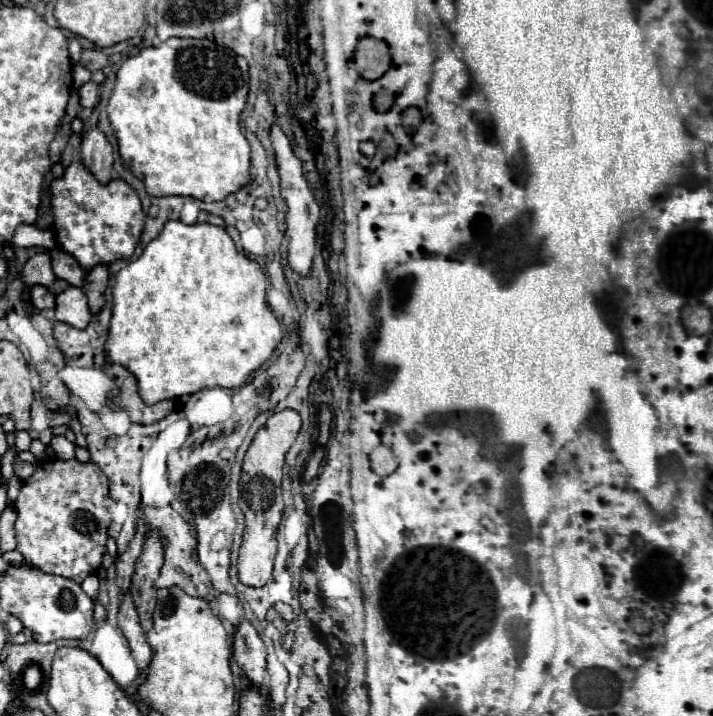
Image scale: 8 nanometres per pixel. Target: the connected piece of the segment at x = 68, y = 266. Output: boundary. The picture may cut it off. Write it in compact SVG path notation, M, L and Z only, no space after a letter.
M52 248L52 250L50 250L50 256L52 256L54 274L56 274L58 278L70 282L72 286L82 286L82 284L84 284L86 272L80 268L80 264L78 264L70 254L66 254L66 252L60 250L60 248Z

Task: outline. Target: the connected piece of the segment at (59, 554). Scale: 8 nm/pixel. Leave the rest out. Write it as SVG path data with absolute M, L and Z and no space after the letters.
M44 460L36 466L36 472L22 482L20 496L14 502L14 508L18 512L16 518L16 550L24 556L24 560L36 568L40 568L46 574L56 574L70 578L78 584L90 574L94 574L102 566L102 556L106 552L106 540L108 540L108 526L110 526L110 514L108 514L108 478L102 474L100 466L94 462L78 462L74 460Z

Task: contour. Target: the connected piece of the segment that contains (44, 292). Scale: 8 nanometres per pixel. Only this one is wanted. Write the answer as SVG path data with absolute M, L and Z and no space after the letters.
M36 284L30 288L30 298L32 298L32 304L34 308L38 310L48 310L48 308L54 308L54 294L48 292L48 288Z

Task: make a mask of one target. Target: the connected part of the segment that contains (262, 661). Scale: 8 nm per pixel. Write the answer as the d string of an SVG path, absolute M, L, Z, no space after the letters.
M242 618L236 626L236 634L234 634L234 660L242 666L242 670L246 672L248 680L254 686L262 686L264 684L264 676L266 676L266 646L262 642L262 638L258 636L256 628Z

